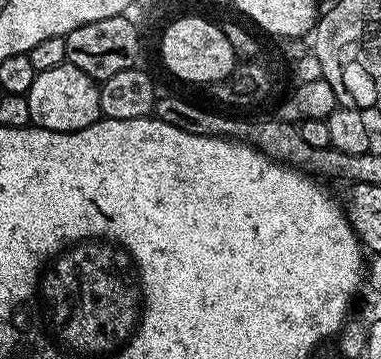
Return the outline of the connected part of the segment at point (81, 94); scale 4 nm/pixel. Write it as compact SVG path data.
M68 63L51 67L51 71L37 74L35 83L31 83L31 91L27 96L31 122L38 129L56 133L74 133L83 131L102 120L101 91L98 82L83 71L79 71L79 67Z

